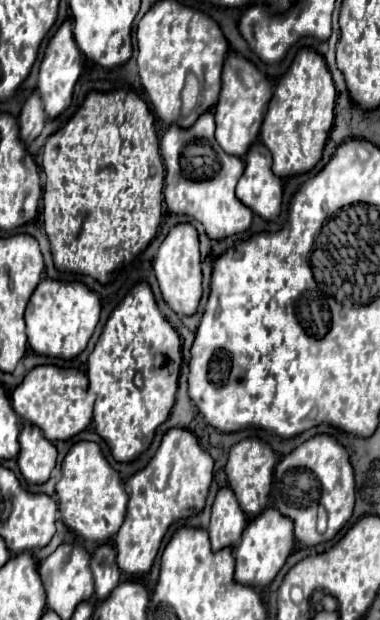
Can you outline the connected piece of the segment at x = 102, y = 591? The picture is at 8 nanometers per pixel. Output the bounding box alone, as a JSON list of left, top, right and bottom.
[91,544,121,602]

